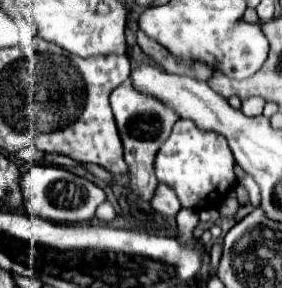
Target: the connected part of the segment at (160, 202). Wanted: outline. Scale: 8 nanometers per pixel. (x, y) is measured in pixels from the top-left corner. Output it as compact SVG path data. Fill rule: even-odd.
M158 184L156 196L152 200L152 208L154 208L154 212L164 214L164 216L176 216L182 206L176 200L176 194L166 184Z

